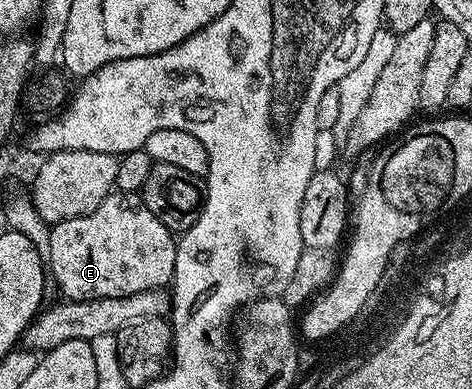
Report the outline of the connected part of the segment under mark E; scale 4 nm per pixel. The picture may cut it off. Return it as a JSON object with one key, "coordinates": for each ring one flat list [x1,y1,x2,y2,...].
{"coordinates":[[114,193,108,195,103,201,103,205,99,205,99,209,95,209,90,215,83,217,75,217,68,219,62,223,54,223,49,228,49,253,47,256,47,271,57,282,57,287,62,291,66,300,71,299,102,299,103,297,131,297,131,293,143,293,144,291,155,291,164,288,166,284,172,280,173,270,175,269,175,253,177,252,177,239,174,232,167,229,167,225,163,225,163,221,159,221,159,217,155,217,155,213,151,213,151,209,147,209,147,205,137,193]]}

